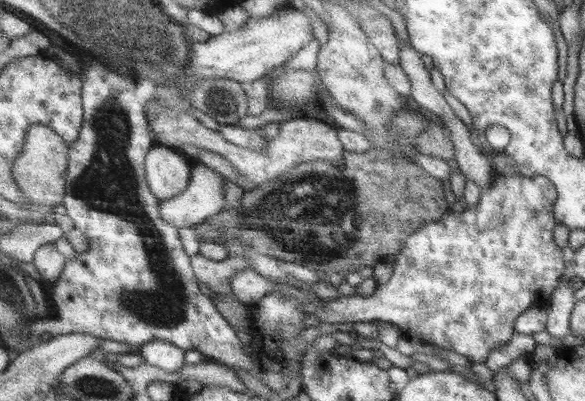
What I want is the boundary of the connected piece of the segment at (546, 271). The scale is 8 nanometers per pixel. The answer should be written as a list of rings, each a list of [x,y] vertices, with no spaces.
[[[502,174],[494,176],[493,183],[488,190],[482,190],[480,201],[476,207],[468,207],[462,214],[448,210],[448,213],[440,220],[429,222],[421,226],[416,232],[406,237],[403,249],[396,254],[396,265],[394,272],[386,284],[378,285],[376,291],[370,297],[362,297],[358,294],[352,296],[340,296],[334,300],[323,300],[326,302],[322,309],[314,314],[322,322],[340,323],[340,322],[373,322],[380,320],[396,325],[404,332],[405,336],[419,338],[428,344],[438,346],[439,348],[448,348],[468,357],[474,363],[485,363],[488,355],[493,350],[502,348],[515,333],[515,322],[518,316],[527,308],[534,304],[546,304],[551,294],[560,282],[560,276],[564,273],[565,262],[562,256],[562,249],[559,249],[552,239],[552,230],[554,230],[553,207],[557,200],[557,188],[546,177],[536,175],[534,178],[525,177],[506,177]]]

